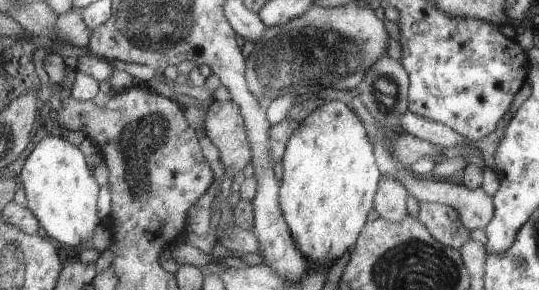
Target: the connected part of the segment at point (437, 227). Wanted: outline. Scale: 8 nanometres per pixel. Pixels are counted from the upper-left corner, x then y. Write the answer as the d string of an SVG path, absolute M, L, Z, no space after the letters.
M419 203L419 221L448 248L459 249L470 240L470 230L462 224L458 213L440 203Z

